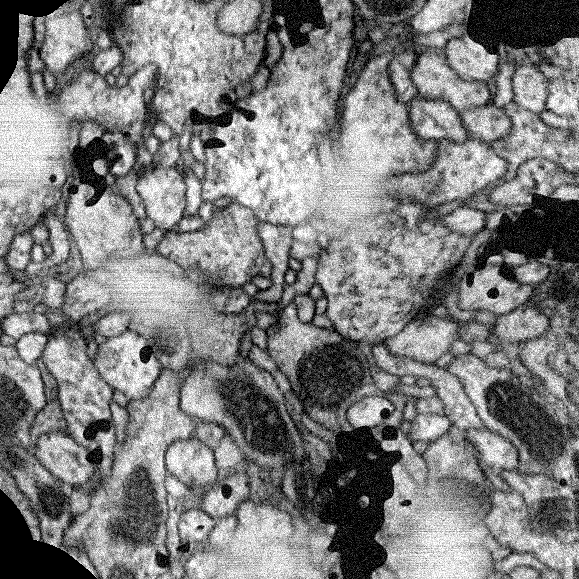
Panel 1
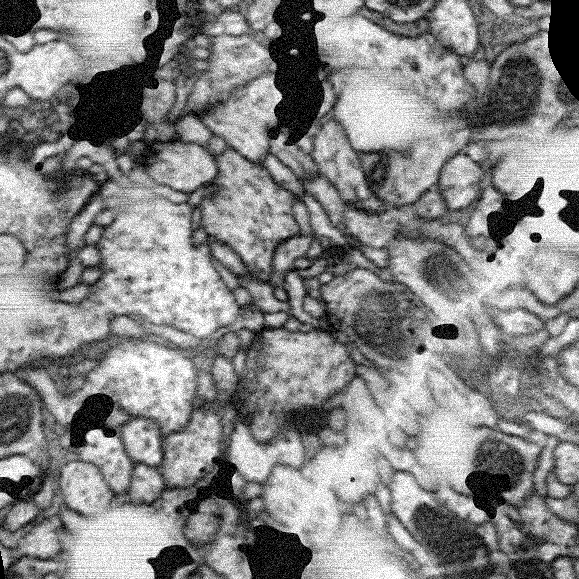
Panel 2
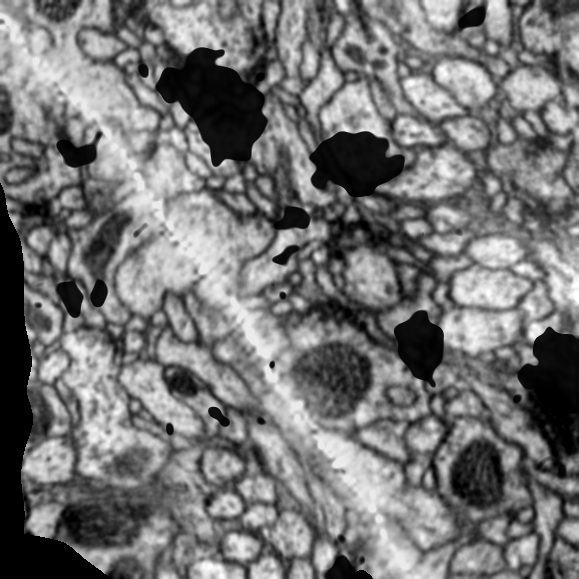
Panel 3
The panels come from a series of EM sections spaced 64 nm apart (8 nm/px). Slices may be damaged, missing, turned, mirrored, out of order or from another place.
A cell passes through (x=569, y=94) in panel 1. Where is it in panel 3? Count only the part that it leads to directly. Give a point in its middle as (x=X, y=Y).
(x=559, y=118)

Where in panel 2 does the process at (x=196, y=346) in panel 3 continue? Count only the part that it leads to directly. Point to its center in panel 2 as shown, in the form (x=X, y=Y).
(x=333, y=153)

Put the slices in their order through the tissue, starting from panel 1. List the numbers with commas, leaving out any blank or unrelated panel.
1, 2, 3

